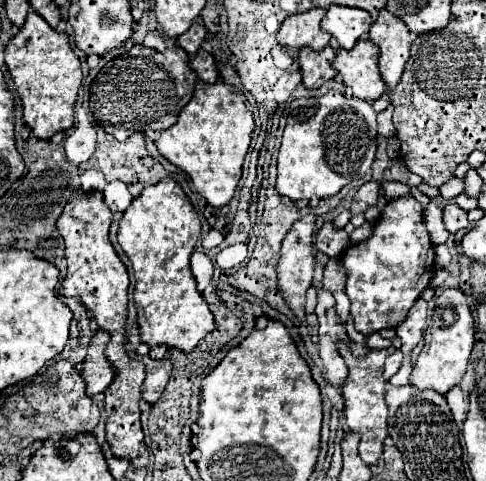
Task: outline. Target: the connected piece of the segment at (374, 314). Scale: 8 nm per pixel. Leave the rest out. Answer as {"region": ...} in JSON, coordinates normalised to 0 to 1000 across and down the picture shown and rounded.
{"region":[[[850,407],[809,416],[788,437],[767,491],[743,507],[726,507],[702,528],[714,565],[714,615],[722,624],[722,657],[743,694],[767,694],[784,682],[821,678],[850,628],[883,595],[891,578],[891,507],[870,470],[870,432]]]}

